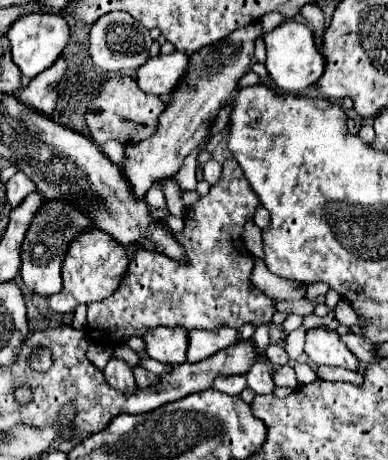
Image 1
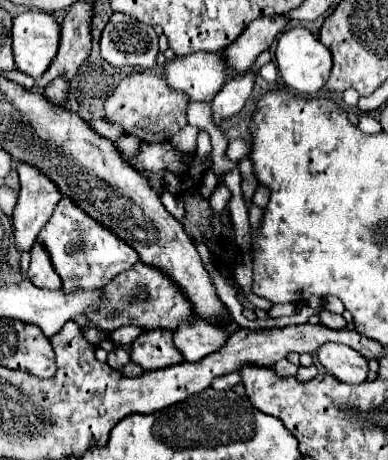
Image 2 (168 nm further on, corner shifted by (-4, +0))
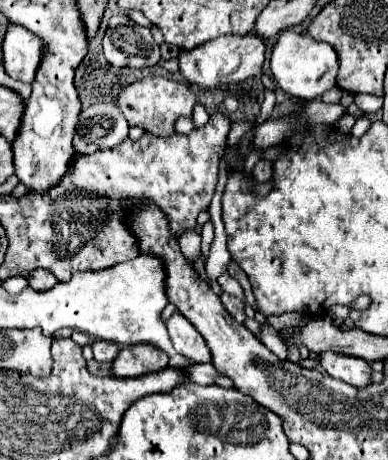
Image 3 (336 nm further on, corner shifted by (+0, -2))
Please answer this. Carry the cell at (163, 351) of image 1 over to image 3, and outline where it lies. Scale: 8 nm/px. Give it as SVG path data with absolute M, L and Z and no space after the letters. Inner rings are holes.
M129 346L121 348L117 358L111 364L111 376L115 378L137 378L153 372L165 370L169 360L161 350L153 350L153 346Z

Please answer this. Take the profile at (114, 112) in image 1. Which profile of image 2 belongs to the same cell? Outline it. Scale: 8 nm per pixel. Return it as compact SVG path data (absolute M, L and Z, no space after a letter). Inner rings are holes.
M153 72L131 74L119 82L113 94L105 100L105 120L121 126L125 136L133 136L139 142L169 142L169 138L187 126L187 96L167 88L165 80Z

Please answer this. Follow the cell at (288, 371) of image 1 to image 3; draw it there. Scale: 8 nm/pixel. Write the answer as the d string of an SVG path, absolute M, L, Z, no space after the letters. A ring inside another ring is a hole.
M267 322L261 324L259 340L261 340L277 358L281 358L281 360L287 358L287 344L285 344L285 340L281 338L281 334L279 334L271 324L267 324Z

